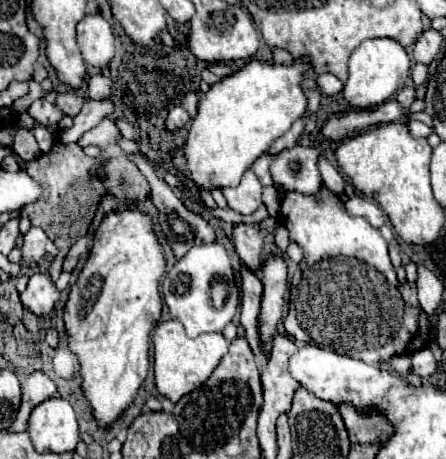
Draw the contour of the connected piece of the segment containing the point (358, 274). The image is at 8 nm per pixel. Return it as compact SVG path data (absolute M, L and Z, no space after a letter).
M327 187L319 191L319 199L301 193L285 193L281 197L279 223L287 227L289 241L303 249L303 261L299 263L301 281L289 291L289 313L283 319L287 335L295 341L315 343L321 349L343 353L367 363L389 361L393 355L403 353L411 355L427 345L427 315L405 313L405 301L399 293L399 281L395 277L385 239L365 217L351 217L337 193Z

